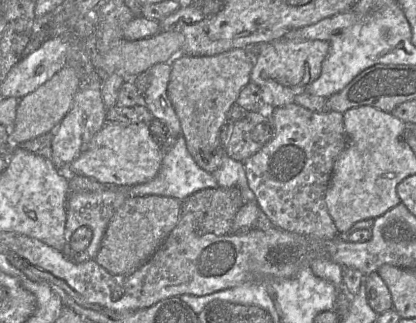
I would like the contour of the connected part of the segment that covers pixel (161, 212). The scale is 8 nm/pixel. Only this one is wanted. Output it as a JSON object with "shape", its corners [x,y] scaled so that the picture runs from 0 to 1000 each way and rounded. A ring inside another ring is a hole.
{"shape":[[[404,607],[308,610],[276,653],[228,796],[233,814],[276,851],[310,851],[356,808],[425,697],[435,622]]]}

